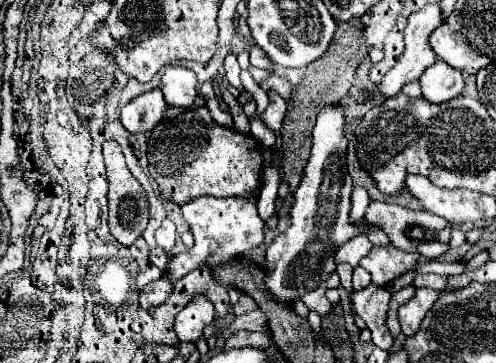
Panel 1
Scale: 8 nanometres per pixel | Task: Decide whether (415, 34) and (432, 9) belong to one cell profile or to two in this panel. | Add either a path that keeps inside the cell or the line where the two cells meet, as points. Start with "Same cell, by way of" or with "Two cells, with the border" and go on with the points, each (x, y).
Same cell, by way of (423, 22)

